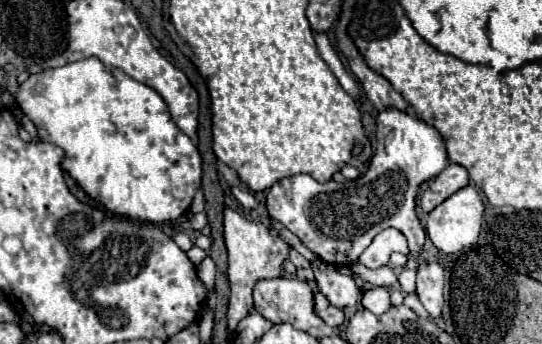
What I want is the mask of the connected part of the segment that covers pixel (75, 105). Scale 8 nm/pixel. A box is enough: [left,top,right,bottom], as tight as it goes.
[17,58,201,224]

